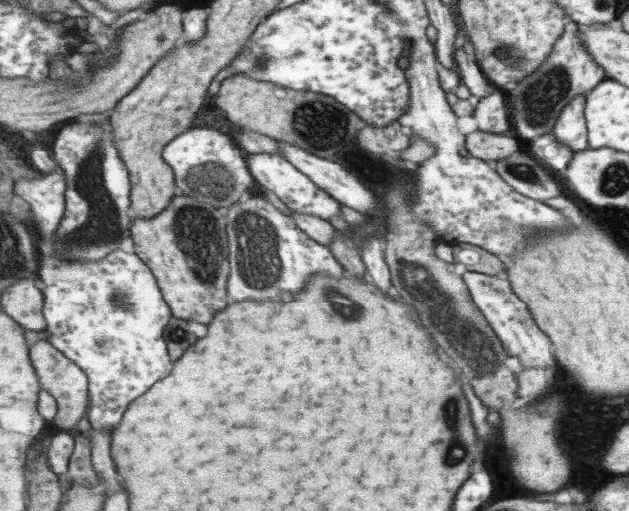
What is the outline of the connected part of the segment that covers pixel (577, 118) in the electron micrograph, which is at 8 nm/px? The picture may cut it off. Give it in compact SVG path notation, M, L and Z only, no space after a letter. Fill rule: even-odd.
M575 96L561 112L554 126L555 141L561 145L569 145L571 151L583 151L589 147L586 129L586 96Z

